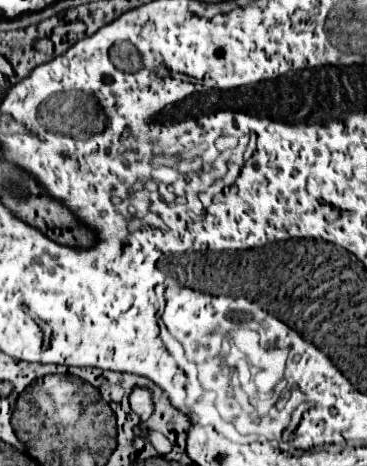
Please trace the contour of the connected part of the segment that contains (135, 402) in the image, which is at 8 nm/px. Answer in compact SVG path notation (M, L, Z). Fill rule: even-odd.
M136 388L136 392L132 392L132 396L130 396L130 406L140 416L140 422L146 422L152 414L150 392L146 388Z

